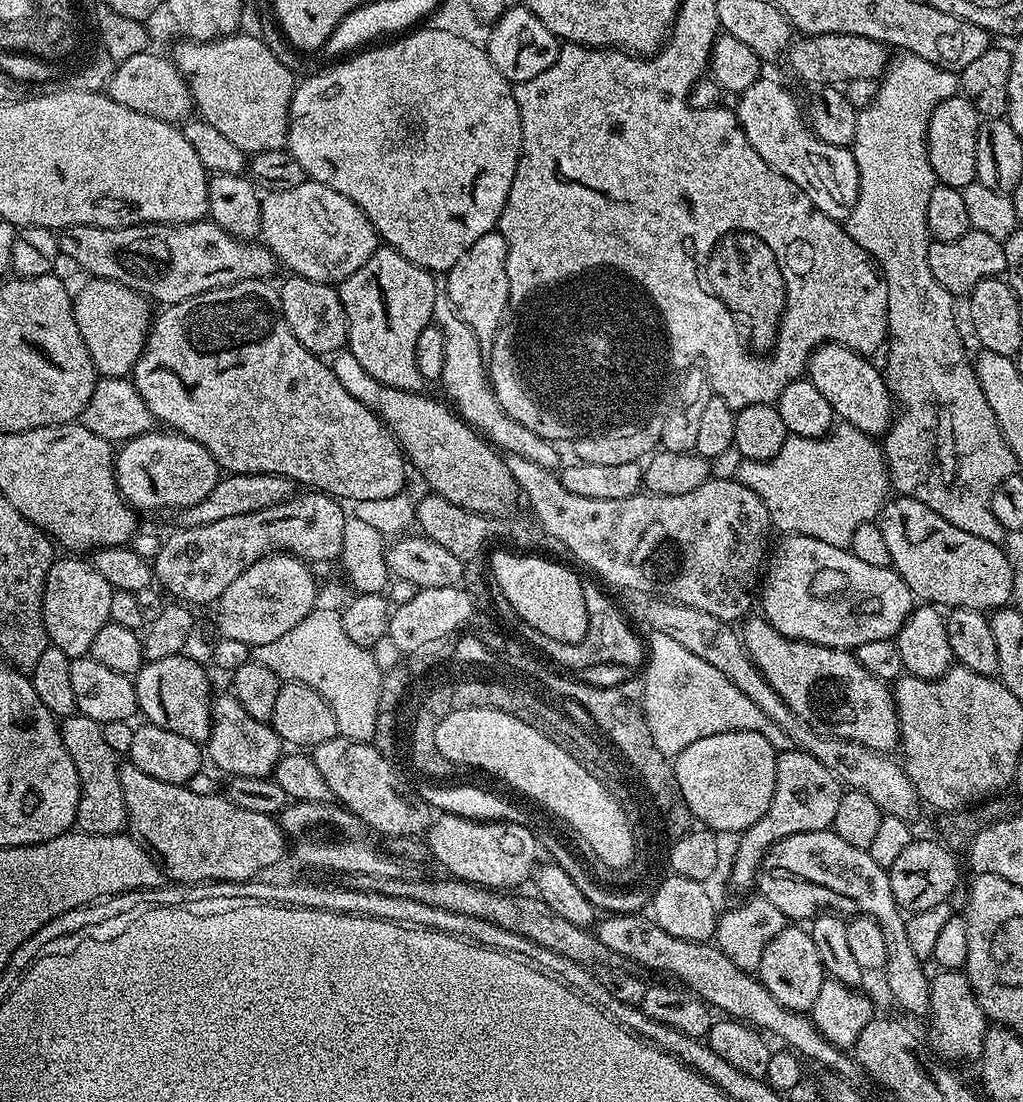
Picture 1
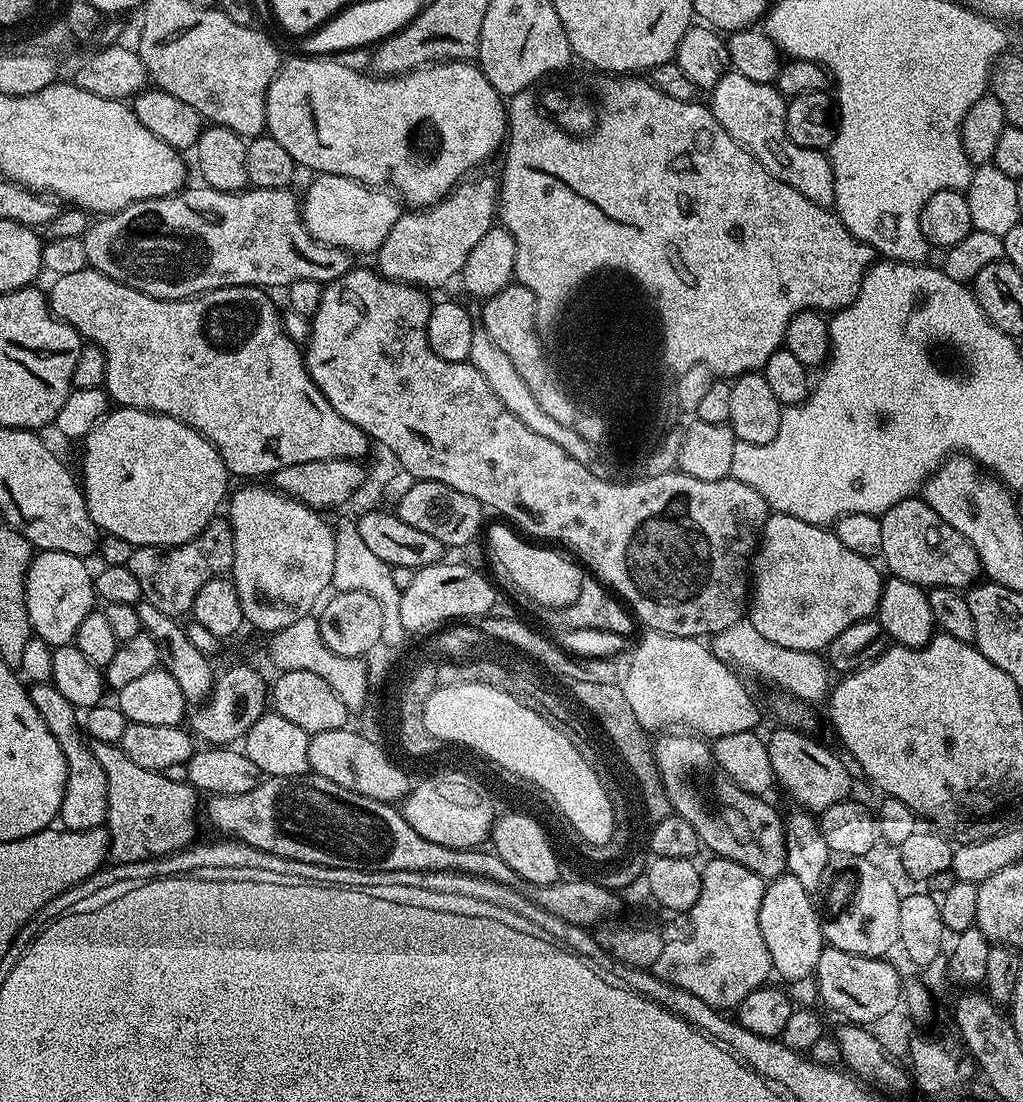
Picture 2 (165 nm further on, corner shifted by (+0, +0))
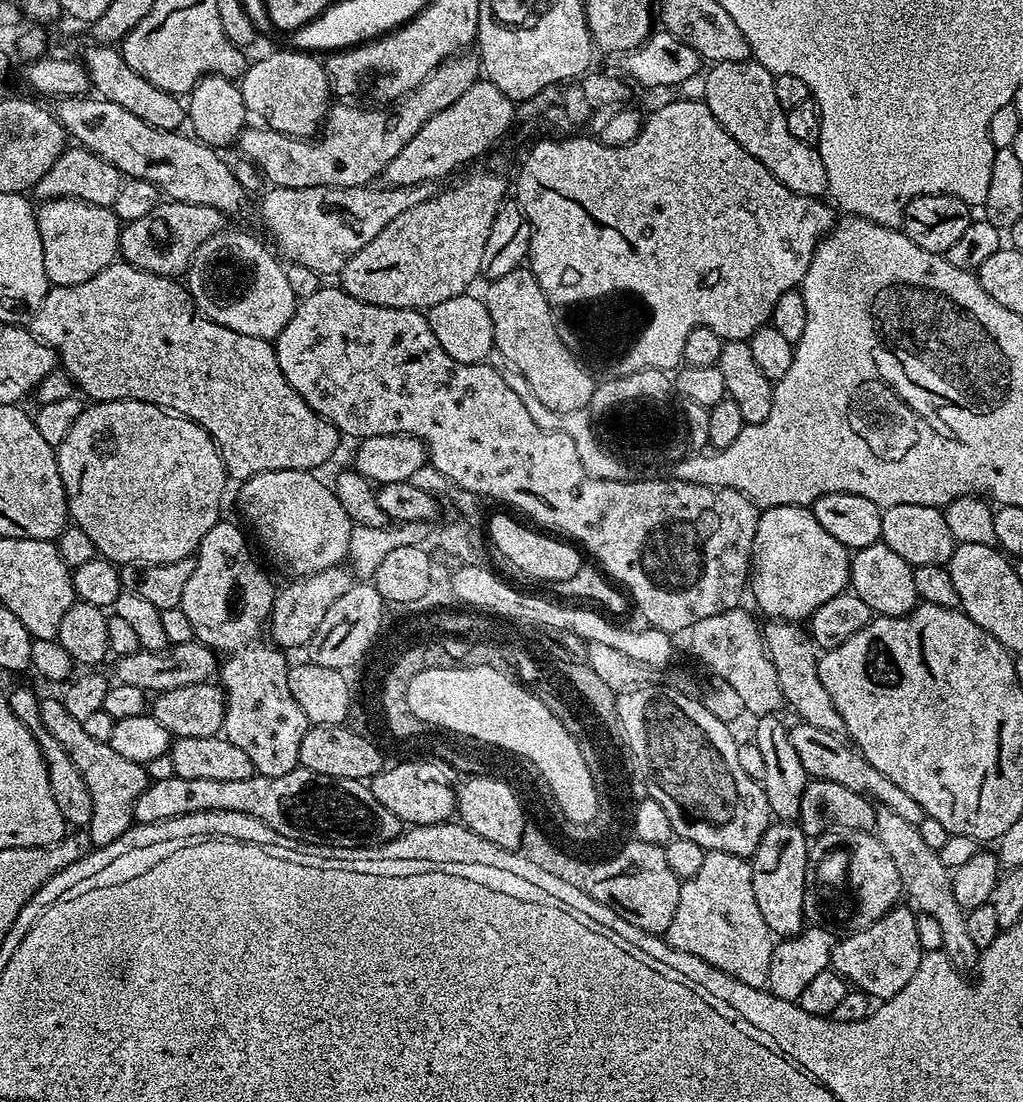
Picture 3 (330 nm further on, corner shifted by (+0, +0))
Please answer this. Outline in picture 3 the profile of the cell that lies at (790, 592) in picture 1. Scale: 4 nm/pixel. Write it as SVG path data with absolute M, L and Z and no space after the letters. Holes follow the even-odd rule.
M783 504L764 508L758 518L758 530L754 530L752 563L750 565L750 596L768 615L769 621L804 622L826 602L830 602L850 584L850 552L838 542L838 538L826 534L818 526L811 507L798 504Z

